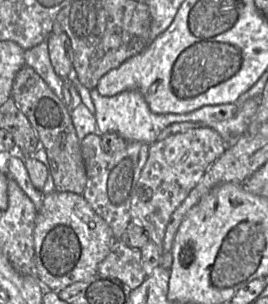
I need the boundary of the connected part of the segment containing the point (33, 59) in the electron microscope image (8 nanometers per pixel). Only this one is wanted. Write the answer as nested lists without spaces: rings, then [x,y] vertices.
[[[46,40],[24,50],[25,65],[33,68],[49,88],[62,101],[64,80],[59,77],[51,64]]]

